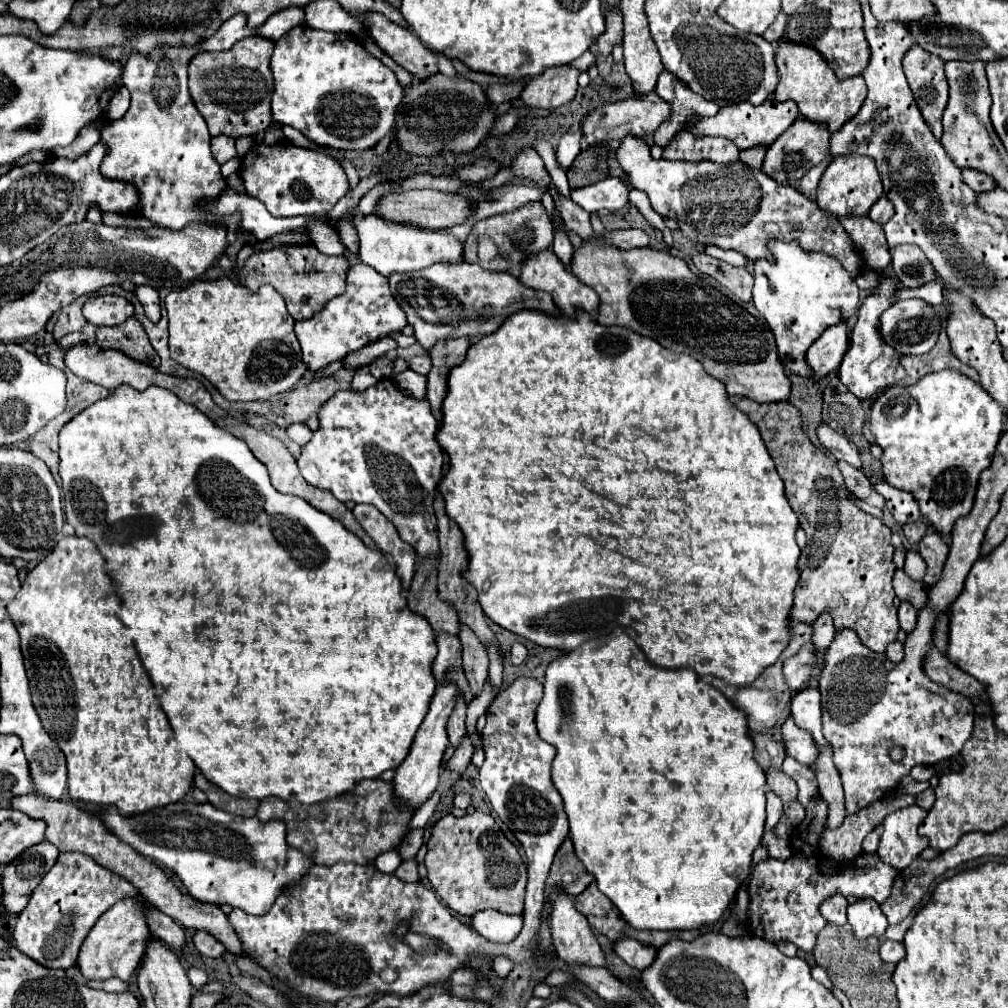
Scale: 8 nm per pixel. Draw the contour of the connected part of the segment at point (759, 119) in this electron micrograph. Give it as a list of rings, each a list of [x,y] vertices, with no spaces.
[[[767,98],[767,102],[753,106],[751,102],[739,102],[739,104],[731,104],[721,108],[715,116],[709,118],[697,118],[693,122],[683,124],[683,130],[691,132],[697,138],[703,136],[723,136],[727,140],[731,140],[739,150],[747,150],[759,144],[771,144],[775,142],[799,116],[799,110],[795,106],[793,100],[785,100],[785,102],[777,102],[773,98]]]

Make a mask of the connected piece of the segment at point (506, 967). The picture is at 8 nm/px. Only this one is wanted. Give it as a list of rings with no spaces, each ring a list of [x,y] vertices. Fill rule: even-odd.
[[[504,956],[497,957],[493,963],[494,972],[502,982],[506,979],[513,967],[513,962]]]

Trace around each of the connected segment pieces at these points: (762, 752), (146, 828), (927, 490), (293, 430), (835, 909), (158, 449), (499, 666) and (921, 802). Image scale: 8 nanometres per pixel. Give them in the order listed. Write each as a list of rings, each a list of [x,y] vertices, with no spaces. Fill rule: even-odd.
[[[751,732],[751,738],[753,738],[753,744],[755,744],[755,760],[763,768],[763,772],[767,774],[769,768],[781,770],[781,762],[785,758],[783,744],[777,742],[771,734]]]
[[[175,802],[131,816],[121,816],[115,806],[107,806],[99,818],[121,842],[175,872],[193,898],[229,904],[255,916],[267,914],[281,890],[299,882],[309,868],[307,858],[287,846],[281,820],[261,824],[257,818],[215,810],[209,802]]]
[[[941,370],[939,374],[927,374],[927,378],[921,378],[915,386],[893,386],[885,390],[871,406],[869,428],[883,448],[881,462],[887,482],[911,492],[929,518],[929,524],[949,538],[955,520],[969,514],[973,506],[979,474],[991,466],[1003,430],[1003,408],[981,384],[955,370]]]
[[[291,424],[291,426],[287,428],[287,434],[289,434],[289,438],[291,438],[293,442],[297,442],[299,446],[305,446],[305,444],[311,440],[311,436],[313,436],[313,432],[311,432],[305,424]]]
[[[833,894],[829,896],[823,904],[821,904],[821,914],[827,922],[831,924],[837,924],[837,926],[843,926],[847,922],[847,916],[845,916],[845,908],[847,908],[847,898],[841,896],[841,894]]]
[[[121,384],[107,398],[79,412],[59,432],[59,458],[65,518],[77,536],[87,536],[105,554],[115,588],[121,592],[121,610],[117,614],[135,640],[137,654],[157,690],[179,748],[209,782],[237,798],[265,800],[275,796],[317,804],[333,800],[349,792],[359,780],[377,778],[405,760],[437,688],[433,678],[437,642],[431,624],[407,610],[395,562],[379,556],[379,550],[367,548],[341,522],[319,512],[303,498],[275,490],[267,468],[251,454],[243,440],[219,430],[195,406],[185,404],[179,396],[159,386],[149,386],[141,392]],[[377,562],[383,562],[381,572],[375,570]]]
[[[494,645],[486,646],[486,650],[490,659],[488,679],[495,686],[495,695],[497,695],[502,685],[503,661],[499,650]]]
[[[929,788],[918,795],[916,795],[916,804],[925,810],[929,810],[935,802],[935,792],[934,789]]]

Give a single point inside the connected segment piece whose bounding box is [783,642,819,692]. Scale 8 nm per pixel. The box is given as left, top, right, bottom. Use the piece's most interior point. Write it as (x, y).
(797, 670)

